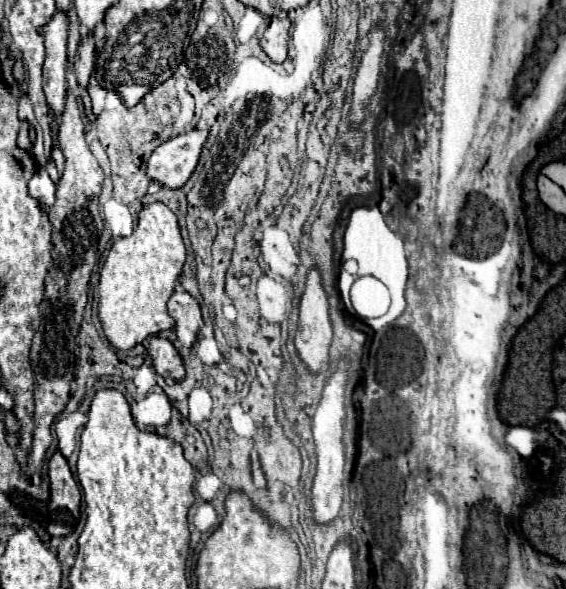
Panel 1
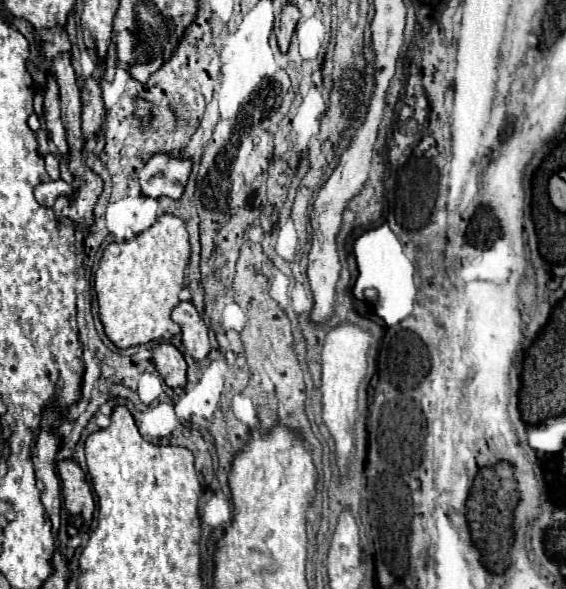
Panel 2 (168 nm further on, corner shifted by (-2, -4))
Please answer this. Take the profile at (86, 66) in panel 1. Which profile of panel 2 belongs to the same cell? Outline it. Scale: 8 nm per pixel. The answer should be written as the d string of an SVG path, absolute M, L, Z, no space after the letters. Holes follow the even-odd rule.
M89 76L81 84L81 102L83 102L83 116L81 126L85 138L95 138L103 124L103 98L101 98L101 86L99 80Z

